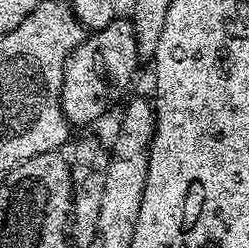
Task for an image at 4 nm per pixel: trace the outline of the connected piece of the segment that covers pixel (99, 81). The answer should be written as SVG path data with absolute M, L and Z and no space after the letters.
M117 16L104 30L88 33L65 64L61 104L72 127L79 128L97 121L130 88L139 65L141 59L130 17Z

